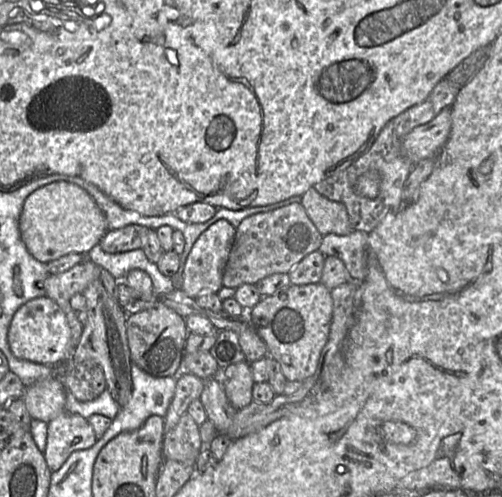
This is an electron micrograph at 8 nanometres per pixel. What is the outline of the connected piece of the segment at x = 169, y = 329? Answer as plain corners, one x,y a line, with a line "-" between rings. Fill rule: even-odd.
162,303
152,308
128,314
126,332
130,356
133,363
154,377
173,376
179,369
189,330
185,318

